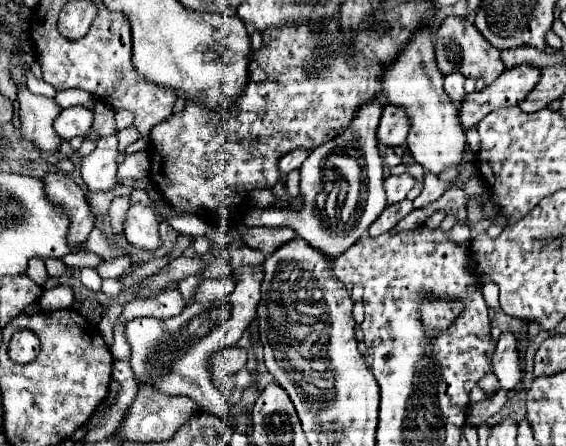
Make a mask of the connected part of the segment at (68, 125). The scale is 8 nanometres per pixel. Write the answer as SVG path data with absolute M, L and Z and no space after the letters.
M67 107L55 119L53 127L61 139L73 139L77 135L87 135L93 125L93 111L85 107Z

